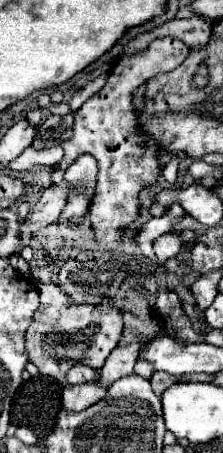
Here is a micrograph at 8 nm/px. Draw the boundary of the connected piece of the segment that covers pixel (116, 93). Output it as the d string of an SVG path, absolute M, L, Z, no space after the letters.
M161 37L149 43L145 51L123 55L119 63L113 67L107 85L89 97L79 111L75 111L75 123L73 123L73 137L63 143L65 157L71 159L71 163L83 155L89 153L97 159L99 175L97 175L97 189L91 197L89 205L89 221L99 235L95 235L99 249L113 251L119 247L121 231L129 229L133 221L139 215L141 203L139 203L139 191L143 187L153 187L159 183L161 173L161 151L159 143L143 133L137 113L133 109L133 93L151 77L157 73L163 73L167 69L179 67L189 55L189 47L173 37Z

